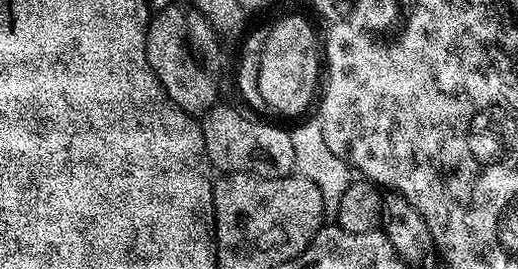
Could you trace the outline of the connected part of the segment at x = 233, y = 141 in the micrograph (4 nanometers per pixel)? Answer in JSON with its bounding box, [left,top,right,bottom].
[199,104,295,177]

